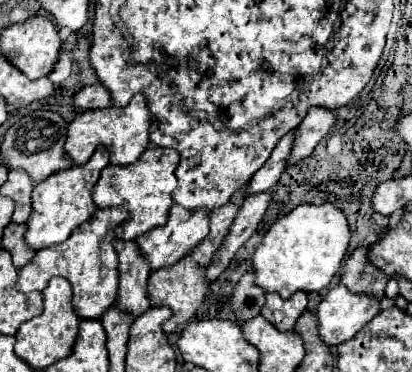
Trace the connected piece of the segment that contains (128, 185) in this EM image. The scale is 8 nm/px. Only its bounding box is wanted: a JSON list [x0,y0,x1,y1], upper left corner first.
[92,146,180,240]

